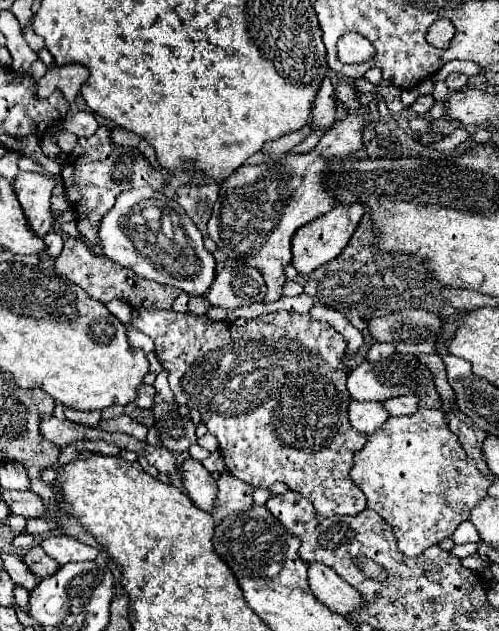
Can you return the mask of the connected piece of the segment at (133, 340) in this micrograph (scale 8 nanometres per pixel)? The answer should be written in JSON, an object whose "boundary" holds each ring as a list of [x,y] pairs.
{"boundary":[[[128,325],[128,327],[126,327],[126,335],[128,335],[128,341],[130,341],[132,347],[138,347],[138,349],[142,349],[142,351],[146,351],[146,353],[152,353],[152,351],[154,351],[154,341],[152,341],[152,337],[140,333],[138,329],[134,329],[134,325]]]}

